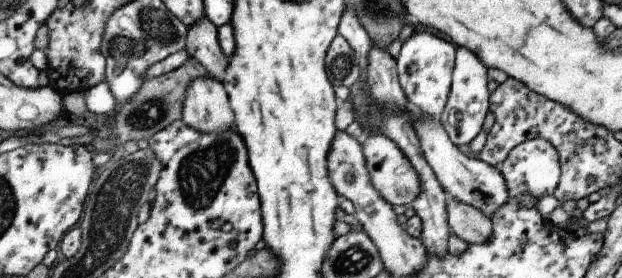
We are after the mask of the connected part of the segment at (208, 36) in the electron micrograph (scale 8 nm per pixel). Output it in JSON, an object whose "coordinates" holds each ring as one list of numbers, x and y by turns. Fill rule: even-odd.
{"coordinates":[[204,18,188,30,188,56,196,58,210,77,224,81,229,59,222,53,218,28,208,18]]}

